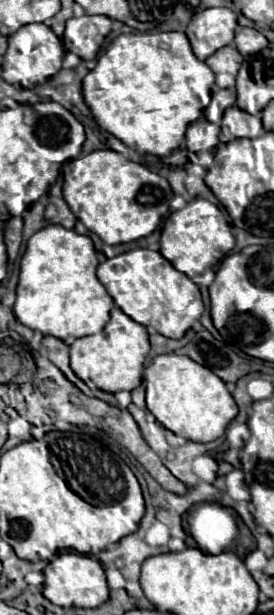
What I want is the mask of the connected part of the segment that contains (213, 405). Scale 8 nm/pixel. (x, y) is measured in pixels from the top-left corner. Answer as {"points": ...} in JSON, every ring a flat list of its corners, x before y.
{"points":[[158,355,146,371,146,405,148,411,172,433,188,441,216,441,224,435,228,423,238,415,238,405,228,393,224,381,216,377,208,367,192,361,186,355]]}

